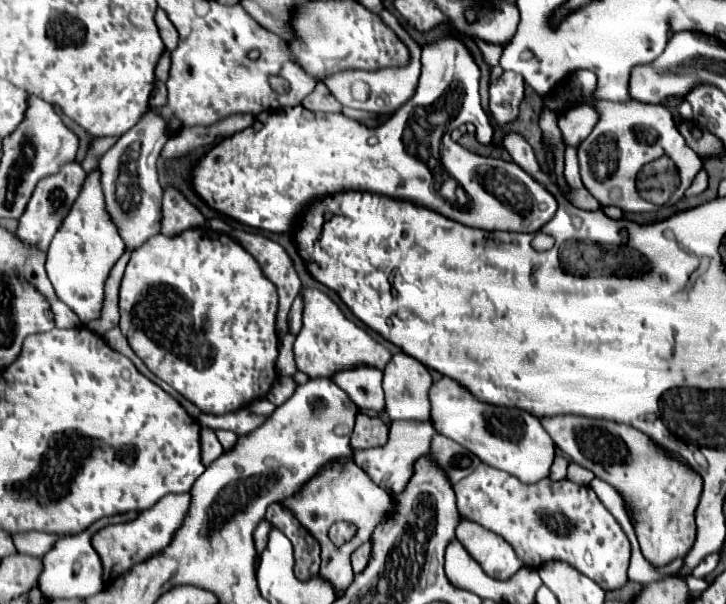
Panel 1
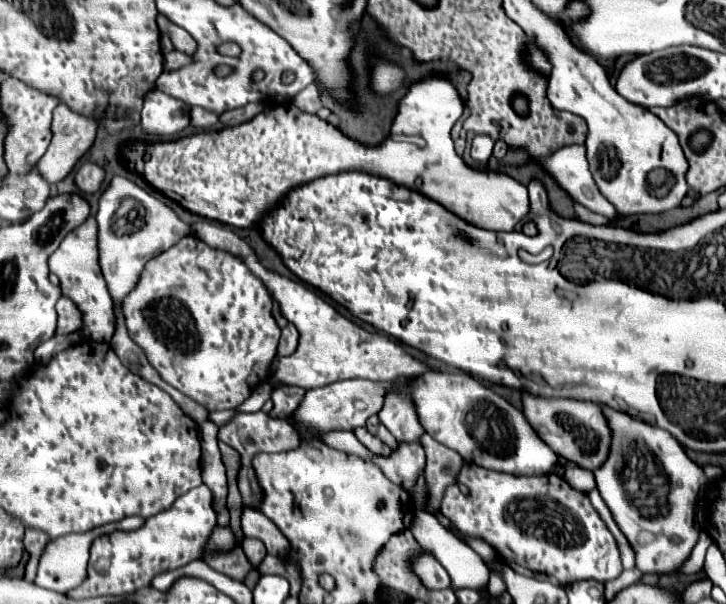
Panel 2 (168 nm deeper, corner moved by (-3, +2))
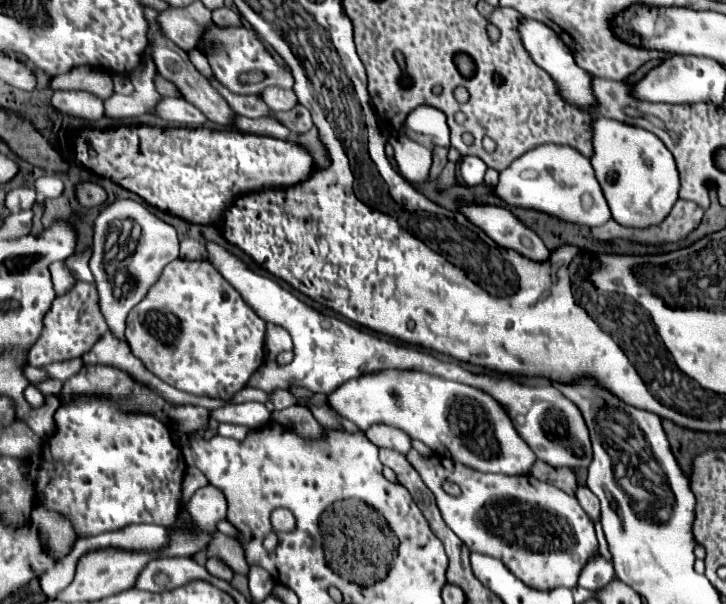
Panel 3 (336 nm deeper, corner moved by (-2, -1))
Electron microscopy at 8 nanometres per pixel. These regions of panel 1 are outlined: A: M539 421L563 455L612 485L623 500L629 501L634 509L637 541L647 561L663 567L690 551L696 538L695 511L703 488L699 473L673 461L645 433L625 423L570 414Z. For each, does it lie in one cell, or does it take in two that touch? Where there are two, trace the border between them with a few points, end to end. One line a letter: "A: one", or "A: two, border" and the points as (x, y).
A: one

